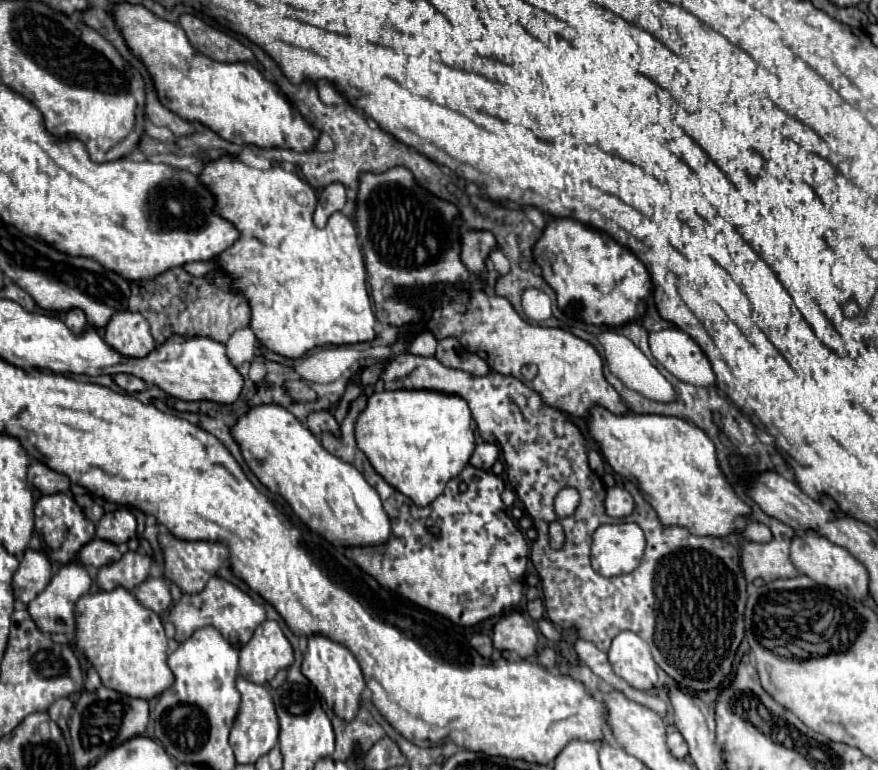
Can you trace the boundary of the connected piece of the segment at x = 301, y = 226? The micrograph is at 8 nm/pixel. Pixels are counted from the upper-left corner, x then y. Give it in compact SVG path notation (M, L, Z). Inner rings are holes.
M221 156L207 162L199 180L215 194L215 212L229 222L237 222L237 228L241 230L241 238L219 256L219 264L221 270L233 278L233 286L249 300L251 330L265 348L285 358L301 358L315 346L357 344L377 336L375 314L365 284L363 254L357 244L355 226L345 214L335 212L333 224L317 228L313 224L313 188L297 174L283 170L279 164L273 164L273 168L265 172L249 168L235 158Z

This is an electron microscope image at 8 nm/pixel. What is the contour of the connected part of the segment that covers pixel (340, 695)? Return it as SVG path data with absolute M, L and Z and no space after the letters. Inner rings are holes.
M311 636L307 652L303 656L303 674L309 678L309 682L317 688L317 692L325 698L327 704L331 704L333 712L345 720L351 722L359 710L361 692L365 688L365 680L361 674L361 668L355 660L355 656L341 644L325 638L325 636Z

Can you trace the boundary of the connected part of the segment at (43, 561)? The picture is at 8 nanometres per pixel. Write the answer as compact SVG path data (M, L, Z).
M27 550L13 576L15 598L29 604L51 580L51 564L43 552Z

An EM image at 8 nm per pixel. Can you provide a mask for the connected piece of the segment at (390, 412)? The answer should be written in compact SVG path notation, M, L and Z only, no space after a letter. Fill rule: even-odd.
M435 390L375 392L355 422L355 438L385 482L409 496L417 506L433 502L445 490L447 482L469 464L475 448L467 402L457 394Z

